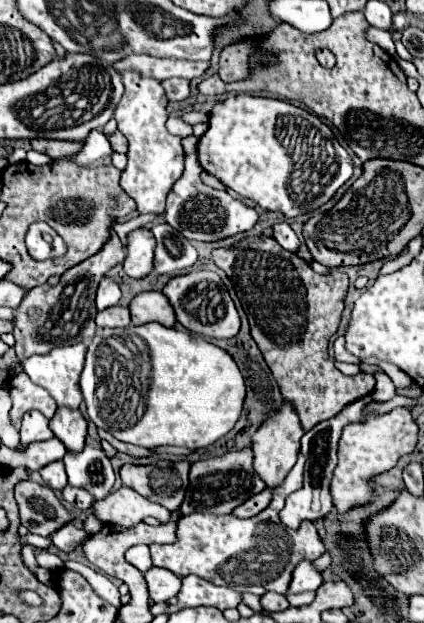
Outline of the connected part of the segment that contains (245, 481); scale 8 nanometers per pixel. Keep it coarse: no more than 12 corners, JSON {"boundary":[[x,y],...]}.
{"boundary":[[252,447],[198,461],[180,507],[232,513],[266,489]]}

